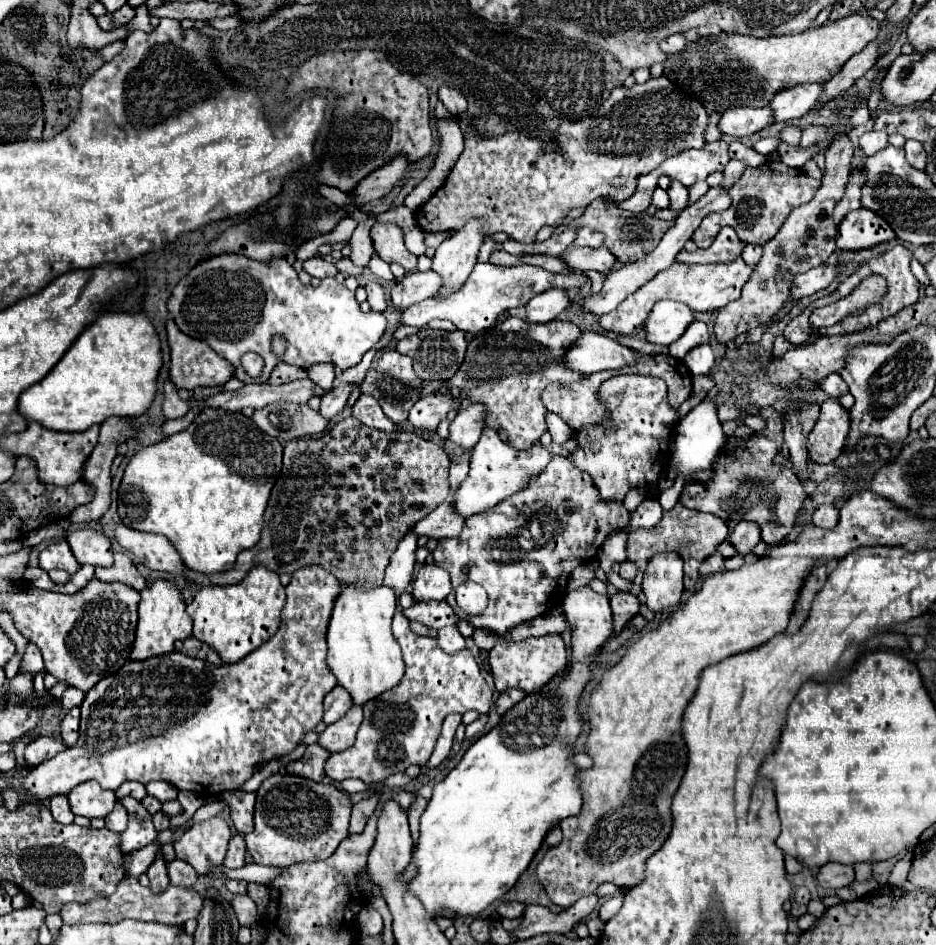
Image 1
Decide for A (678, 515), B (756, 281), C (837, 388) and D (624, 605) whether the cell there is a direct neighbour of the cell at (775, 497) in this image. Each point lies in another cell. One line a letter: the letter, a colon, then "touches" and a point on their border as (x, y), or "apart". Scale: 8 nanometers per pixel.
A: touches (702, 511)
B: apart
C: apart
D: apart

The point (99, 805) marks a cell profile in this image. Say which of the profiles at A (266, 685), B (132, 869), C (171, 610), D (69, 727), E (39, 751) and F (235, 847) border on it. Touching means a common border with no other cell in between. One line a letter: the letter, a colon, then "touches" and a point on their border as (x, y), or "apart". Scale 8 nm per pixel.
A: touches (91, 779)
B: apart
C: apart
D: apart
E: apart
F: apart

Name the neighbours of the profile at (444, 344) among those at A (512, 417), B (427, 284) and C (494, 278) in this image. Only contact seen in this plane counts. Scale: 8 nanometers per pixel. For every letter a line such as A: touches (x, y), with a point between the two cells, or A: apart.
A: touches (462, 361)
B: apart
C: touches (462, 331)

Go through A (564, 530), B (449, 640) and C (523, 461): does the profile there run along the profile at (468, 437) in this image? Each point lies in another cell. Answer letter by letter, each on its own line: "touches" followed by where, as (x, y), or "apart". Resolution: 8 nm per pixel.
A: apart
B: apart
C: touches (478, 440)

